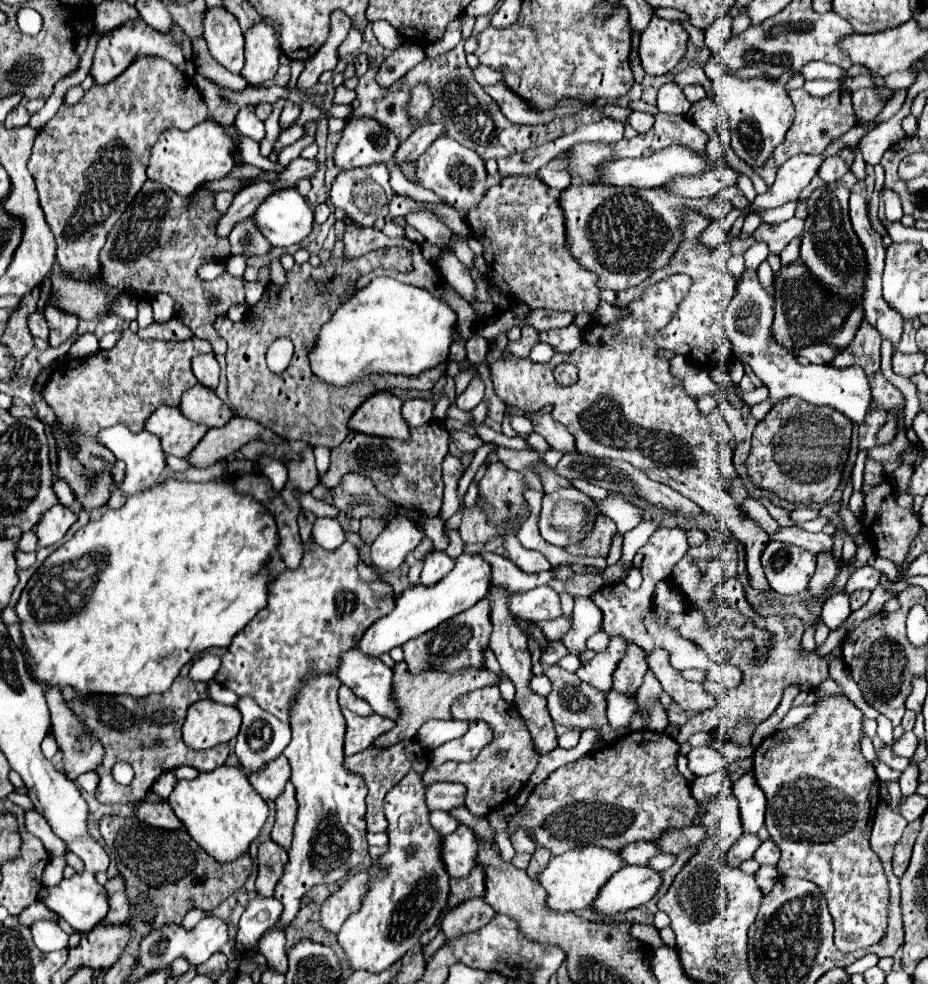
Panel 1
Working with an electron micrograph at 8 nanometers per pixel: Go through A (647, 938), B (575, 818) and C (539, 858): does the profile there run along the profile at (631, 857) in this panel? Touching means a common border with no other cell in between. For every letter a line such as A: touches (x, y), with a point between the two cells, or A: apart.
A: apart
B: touches (636, 841)
C: apart

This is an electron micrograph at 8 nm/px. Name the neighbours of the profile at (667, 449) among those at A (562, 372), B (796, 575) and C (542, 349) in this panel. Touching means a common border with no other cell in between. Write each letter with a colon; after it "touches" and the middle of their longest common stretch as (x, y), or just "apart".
A: touches (567, 364)
B: touches (762, 565)
C: touches (541, 362)

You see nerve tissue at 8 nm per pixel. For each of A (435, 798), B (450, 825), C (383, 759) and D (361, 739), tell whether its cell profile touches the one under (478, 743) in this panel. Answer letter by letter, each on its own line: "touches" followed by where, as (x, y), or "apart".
A: apart
B: apart
C: touches (427, 759)
D: apart

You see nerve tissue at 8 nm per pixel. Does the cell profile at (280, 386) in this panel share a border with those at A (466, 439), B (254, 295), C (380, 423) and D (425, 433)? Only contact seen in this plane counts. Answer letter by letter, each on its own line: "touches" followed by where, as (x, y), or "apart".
A: apart
B: touches (260, 300)
C: touches (362, 403)
D: touches (342, 442)

